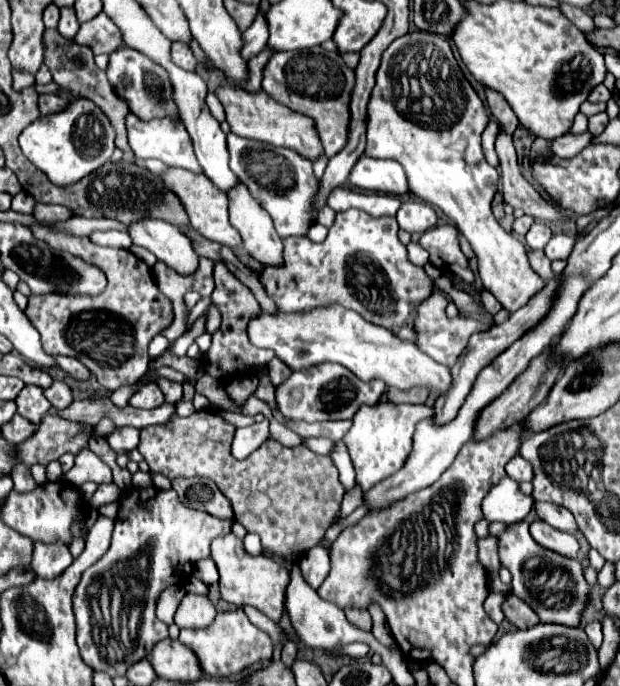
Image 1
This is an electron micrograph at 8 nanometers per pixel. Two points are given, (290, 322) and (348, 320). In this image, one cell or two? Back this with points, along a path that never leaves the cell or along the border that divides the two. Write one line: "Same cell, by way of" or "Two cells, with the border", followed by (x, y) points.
Same cell, by way of (338, 332)

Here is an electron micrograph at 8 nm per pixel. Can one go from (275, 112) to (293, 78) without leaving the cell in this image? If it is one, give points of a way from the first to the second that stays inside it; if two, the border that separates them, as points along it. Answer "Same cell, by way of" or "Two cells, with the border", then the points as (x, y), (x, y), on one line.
Two cells, with the border (262, 90), (269, 97), (286, 105), (289, 109), (313, 119), (321, 138), (325, 155)

